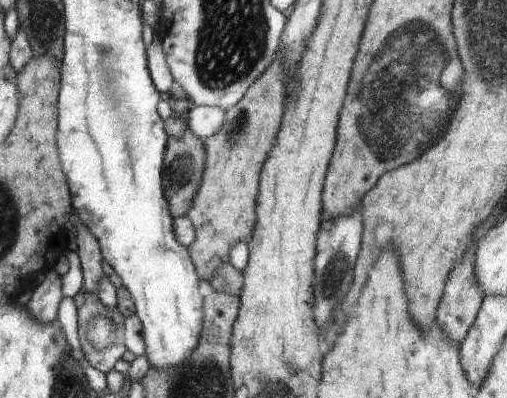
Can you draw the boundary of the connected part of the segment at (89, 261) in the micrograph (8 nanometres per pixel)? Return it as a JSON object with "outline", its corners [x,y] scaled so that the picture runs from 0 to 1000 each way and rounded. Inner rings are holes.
{"outline":[[[144,528],[144,573],[148,573],[154,608],[154,641],[160,656],[164,686],[164,719],[160,739],[189,736],[191,709],[203,698],[203,668],[199,668],[199,626],[191,601],[172,578],[172,568],[156,553],[152,533]]]}

